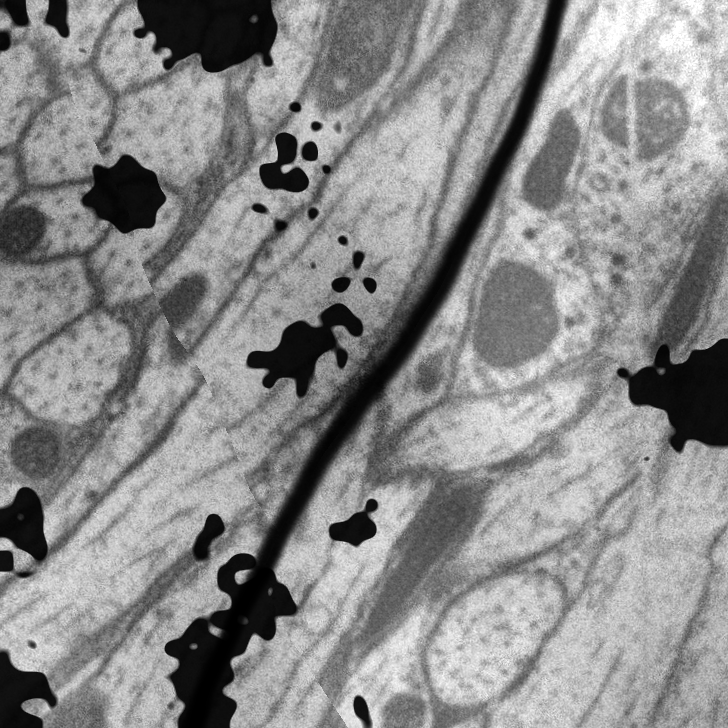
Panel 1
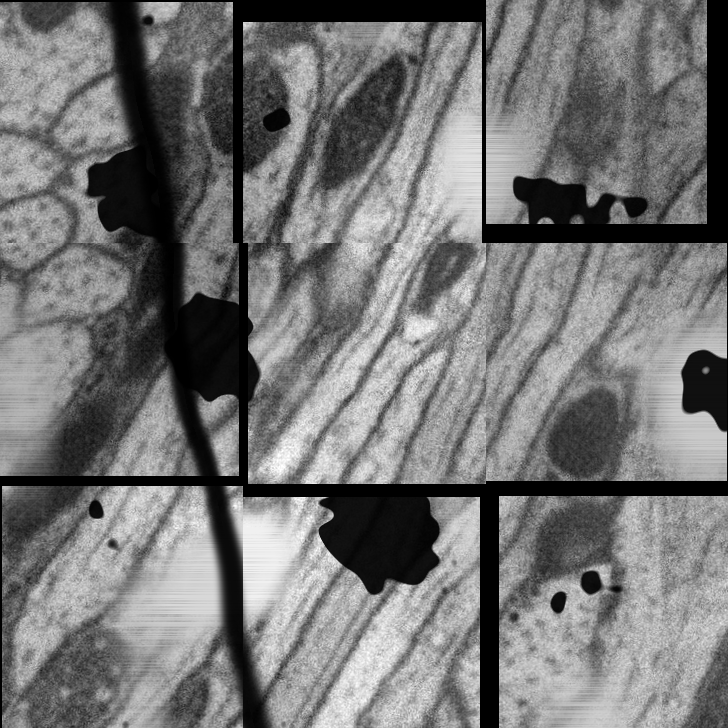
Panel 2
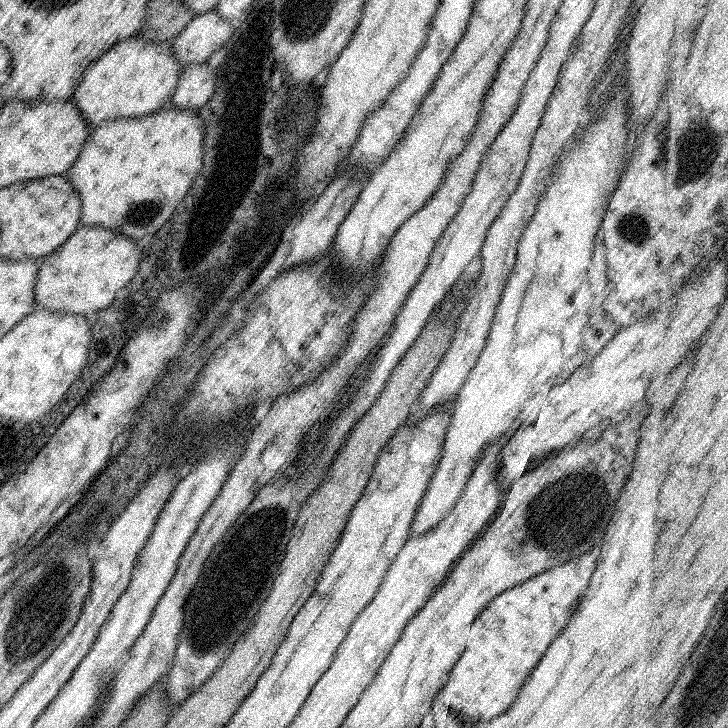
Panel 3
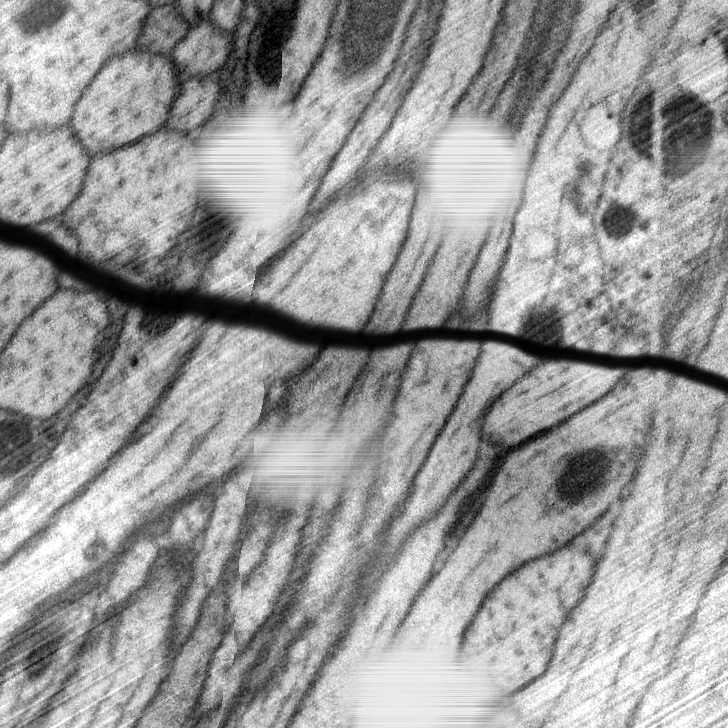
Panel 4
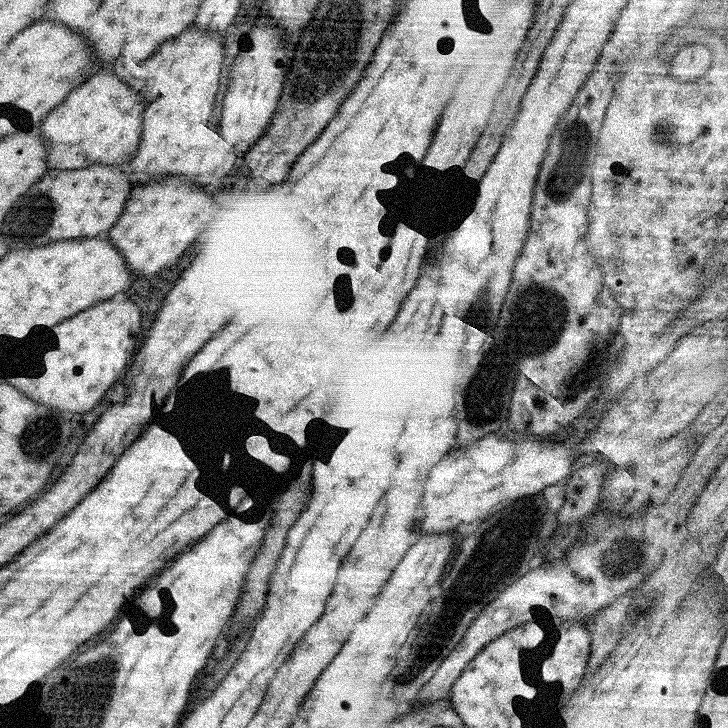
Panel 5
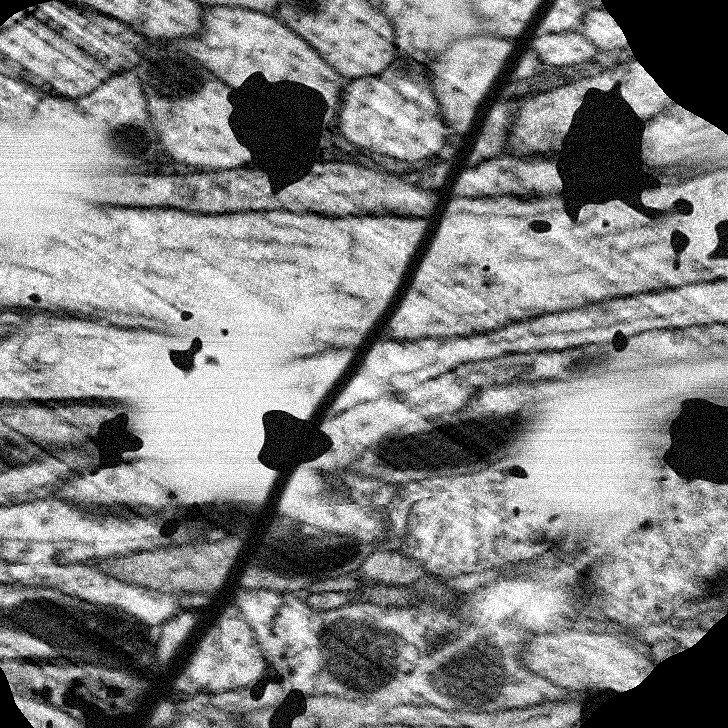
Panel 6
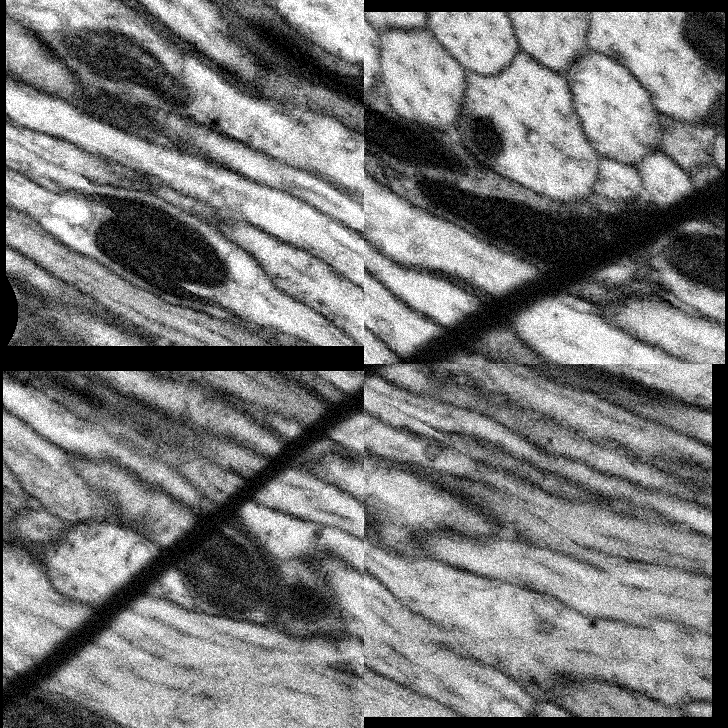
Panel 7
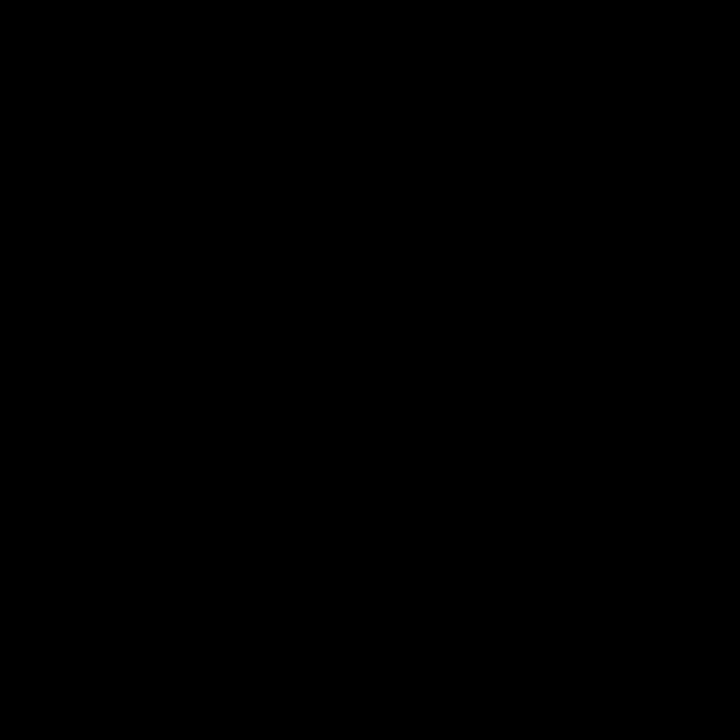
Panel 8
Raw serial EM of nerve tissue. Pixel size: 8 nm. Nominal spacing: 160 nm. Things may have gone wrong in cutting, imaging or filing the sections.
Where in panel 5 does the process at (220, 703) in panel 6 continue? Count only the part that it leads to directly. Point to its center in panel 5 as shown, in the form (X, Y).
(604, 627)

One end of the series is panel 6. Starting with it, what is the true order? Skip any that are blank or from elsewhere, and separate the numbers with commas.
6, 5, 1, 4, 3, 7, 2

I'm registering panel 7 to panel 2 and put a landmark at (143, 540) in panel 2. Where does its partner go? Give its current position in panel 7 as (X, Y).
(172, 105)

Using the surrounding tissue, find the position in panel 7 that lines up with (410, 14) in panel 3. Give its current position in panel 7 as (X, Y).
(697, 355)

